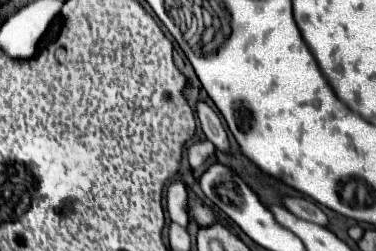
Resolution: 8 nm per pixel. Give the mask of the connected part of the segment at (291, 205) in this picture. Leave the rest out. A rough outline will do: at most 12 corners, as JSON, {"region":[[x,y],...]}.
{"region":[[286,197],[284,207],[304,221],[328,225],[328,217],[308,199]]}

